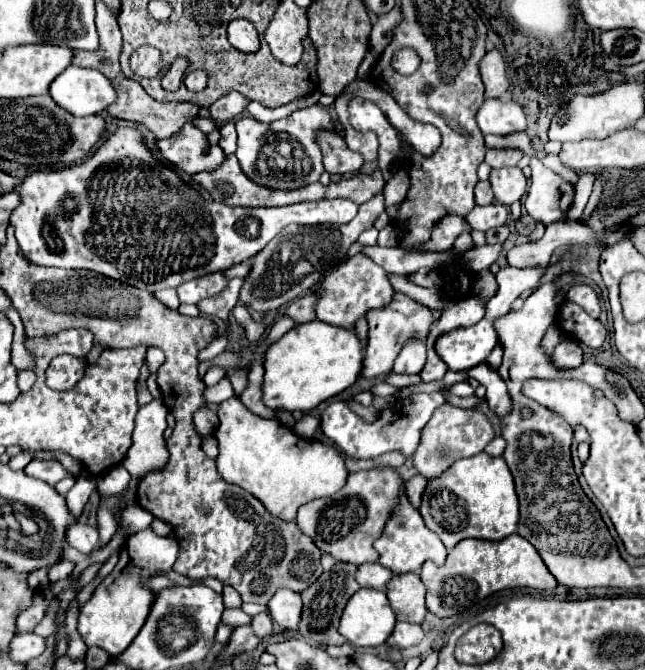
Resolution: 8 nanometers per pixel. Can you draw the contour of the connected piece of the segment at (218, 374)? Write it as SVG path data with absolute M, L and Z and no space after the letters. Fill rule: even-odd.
M213 365L213 367L209 367L209 371L205 373L205 377L203 377L203 381L205 381L205 385L207 387L213 387L219 379L223 379L225 377L225 369L223 367L217 367L217 365Z

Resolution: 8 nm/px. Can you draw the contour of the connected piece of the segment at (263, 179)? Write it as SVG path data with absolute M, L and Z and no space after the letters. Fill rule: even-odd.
M319 105L295 111L287 119L261 123L253 117L243 117L235 123L237 135L237 151L235 157L239 159L241 171L257 185L267 189L301 189L311 185L323 173L321 151L315 143L315 129L333 129L329 113L325 113Z

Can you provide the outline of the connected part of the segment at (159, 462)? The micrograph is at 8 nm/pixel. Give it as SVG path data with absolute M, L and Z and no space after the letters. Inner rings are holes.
M153 399L149 405L143 405L139 409L135 419L133 445L129 447L121 463L133 477L143 477L151 471L159 471L165 467L169 459L163 437L163 431L167 427L165 415L167 407L161 399Z

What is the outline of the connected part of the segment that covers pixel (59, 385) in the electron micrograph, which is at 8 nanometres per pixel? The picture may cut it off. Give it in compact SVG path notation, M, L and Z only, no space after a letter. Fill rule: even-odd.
M65 359L65 363L55 363L47 369L47 385L51 389L71 389L83 377L83 363L79 359Z

